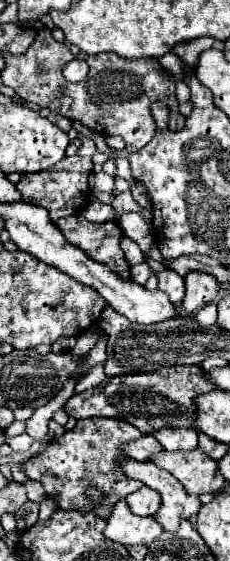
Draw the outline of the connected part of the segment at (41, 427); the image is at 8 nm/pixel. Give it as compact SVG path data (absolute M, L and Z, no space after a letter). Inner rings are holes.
M68 381L68 383L64 385L64 391L62 391L54 401L50 401L50 403L46 403L44 407L36 409L34 415L26 421L26 433L28 433L32 439L48 439L48 419L52 417L52 413L56 413L56 411L66 403L68 397L74 395L74 385L76 385L74 381Z

